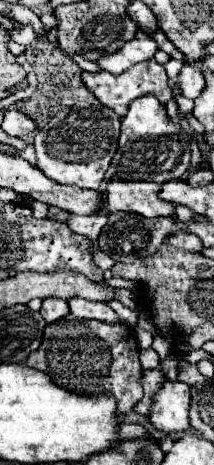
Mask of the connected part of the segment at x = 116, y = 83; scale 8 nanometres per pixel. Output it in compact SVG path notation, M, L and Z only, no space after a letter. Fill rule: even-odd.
M148 59L148 61L142 61L142 63L136 63L130 69L126 69L124 73L120 73L120 75L112 75L112 73L106 73L106 71L98 71L98 73L86 73L86 71L82 71L82 81L88 87L88 91L94 93L94 97L104 107L112 109L118 117L124 117L128 113L128 105L134 99L142 97L142 95L150 95L152 93L162 103L168 103L172 99L172 91L168 87L166 69L164 69L164 65L156 63L156 59Z

